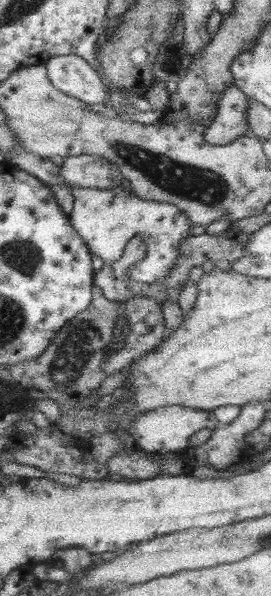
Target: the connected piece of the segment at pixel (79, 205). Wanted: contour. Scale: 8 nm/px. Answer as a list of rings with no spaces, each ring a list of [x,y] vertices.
[[[122,186],[113,189],[69,188],[74,195],[74,210],[70,214],[72,224],[84,237],[89,249],[104,263],[117,261],[124,254],[129,241],[139,236],[147,244],[147,255],[143,261],[130,267],[130,276],[134,281],[157,283],[176,267],[176,261],[180,259],[181,242],[191,236],[193,227],[191,218],[182,209],[170,203],[143,199],[131,186],[129,189]]]

